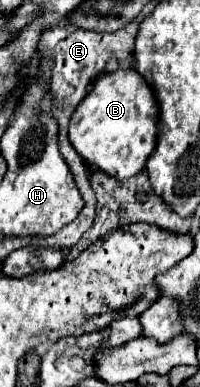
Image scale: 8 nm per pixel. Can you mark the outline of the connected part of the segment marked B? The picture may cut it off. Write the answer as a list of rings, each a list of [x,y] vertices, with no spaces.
[[[119,69],[115,73],[103,73],[77,105],[69,123],[69,141],[87,165],[115,179],[129,179],[145,167],[155,147],[157,115],[153,91],[137,71]]]

